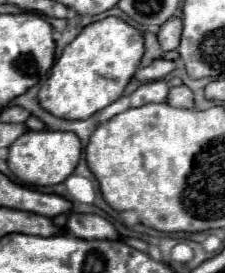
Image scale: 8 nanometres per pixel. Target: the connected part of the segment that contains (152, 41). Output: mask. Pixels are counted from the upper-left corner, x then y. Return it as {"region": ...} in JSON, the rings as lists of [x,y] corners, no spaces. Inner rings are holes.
{"region":[[[145,33],[145,55],[143,55],[141,67],[147,67],[155,59],[173,59],[173,61],[177,61],[179,59],[179,53],[177,51],[169,51],[169,53],[163,51],[159,47],[157,35],[155,33]]]}

